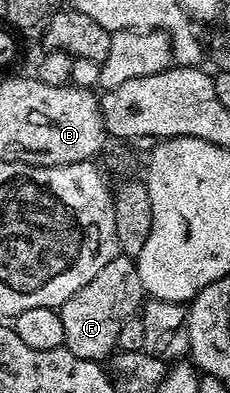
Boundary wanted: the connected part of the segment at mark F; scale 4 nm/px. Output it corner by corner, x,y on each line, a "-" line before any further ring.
123,255
110,259
86,287
74,291
74,295
60,306
58,312
66,331
64,348
78,355
78,359
107,362
117,352
122,323
141,312
145,297
135,260

